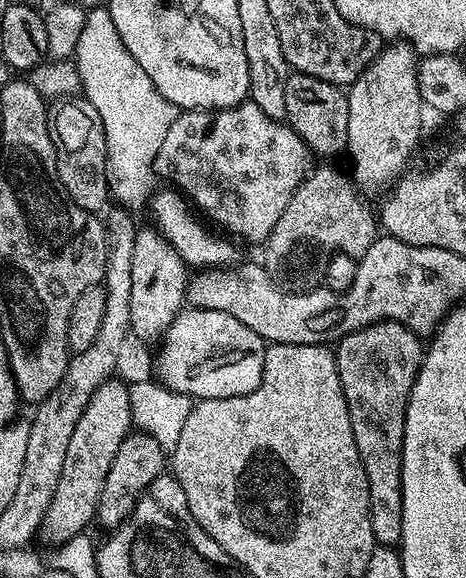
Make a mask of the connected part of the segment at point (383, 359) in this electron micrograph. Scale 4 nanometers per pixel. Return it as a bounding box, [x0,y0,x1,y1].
[336,323,424,548]

